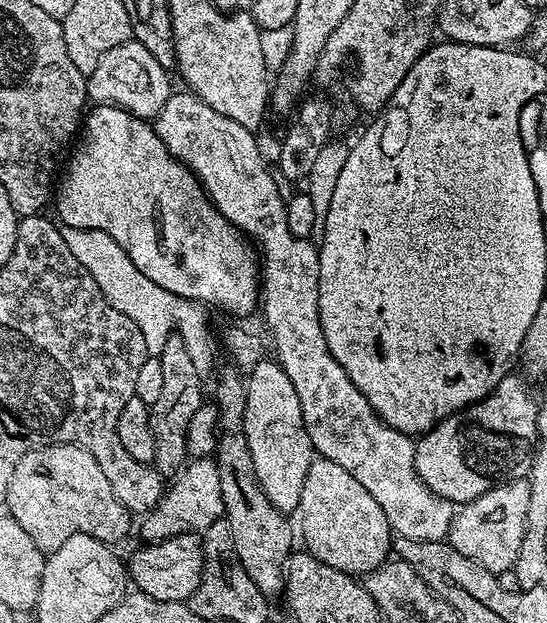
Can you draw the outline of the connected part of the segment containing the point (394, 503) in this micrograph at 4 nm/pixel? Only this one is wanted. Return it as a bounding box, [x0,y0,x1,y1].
[154,93,457,543]

